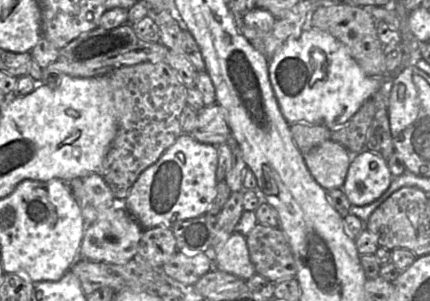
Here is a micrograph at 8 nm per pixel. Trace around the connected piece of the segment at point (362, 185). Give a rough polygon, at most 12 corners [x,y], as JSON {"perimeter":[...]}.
{"perimeter":[[364,149],[352,155],[342,190],[366,206],[394,177],[387,159]]}

